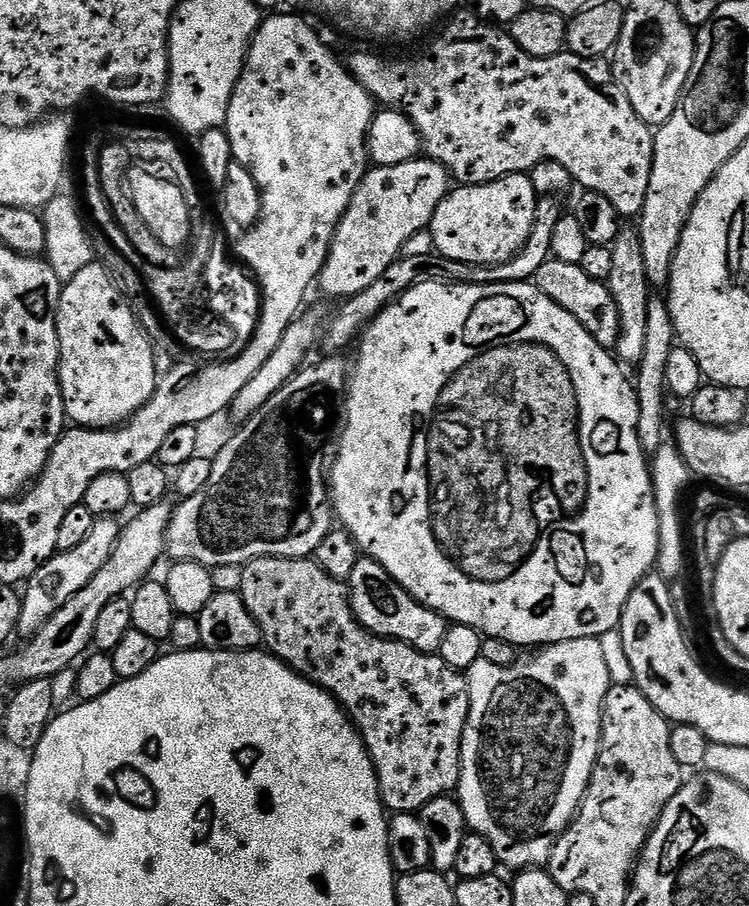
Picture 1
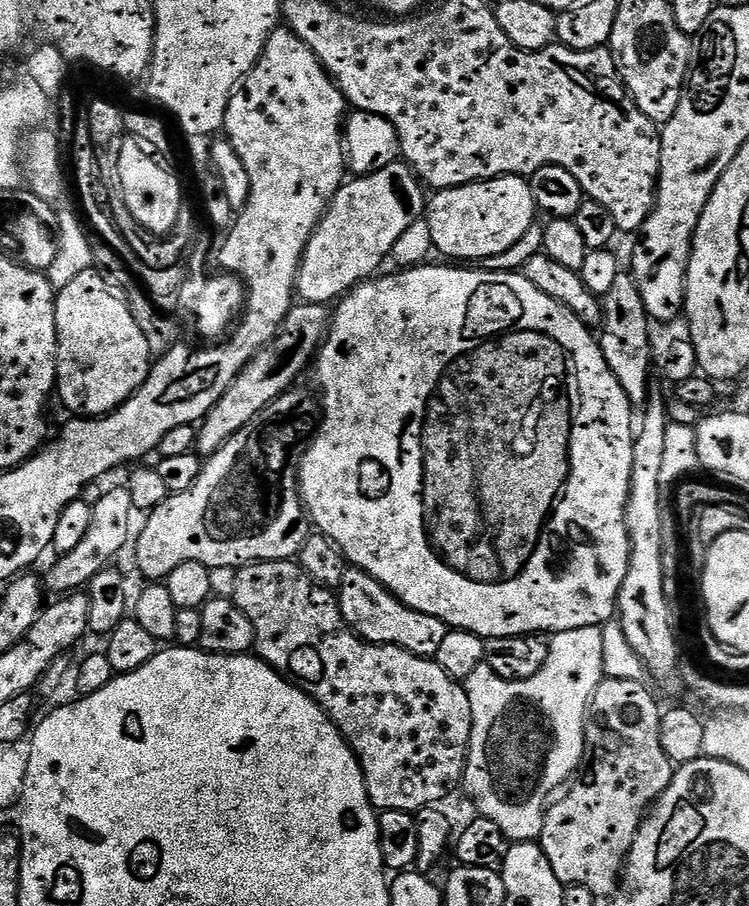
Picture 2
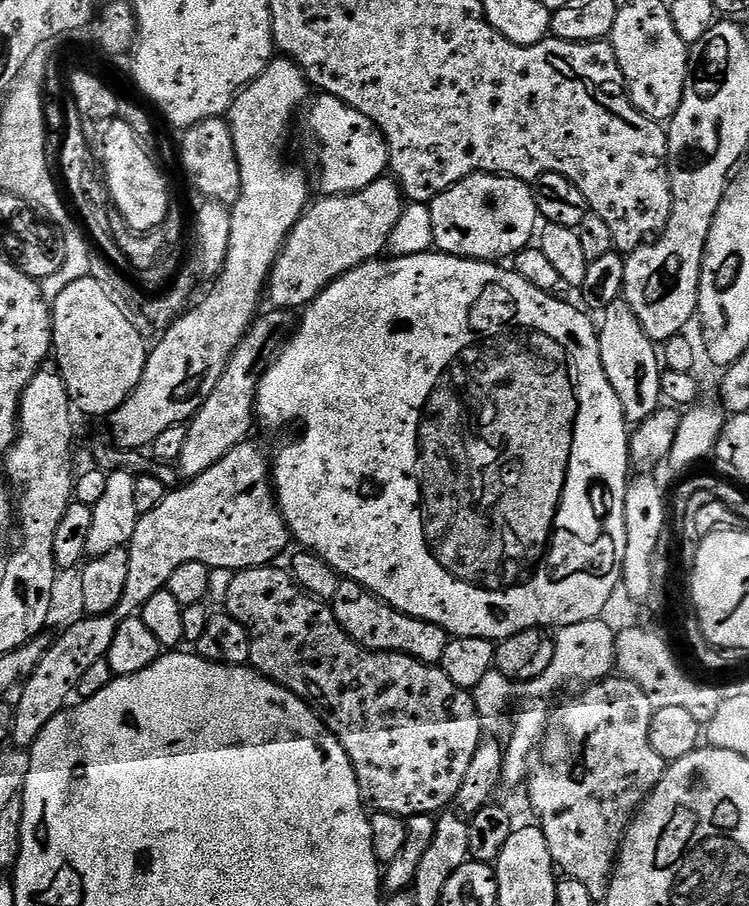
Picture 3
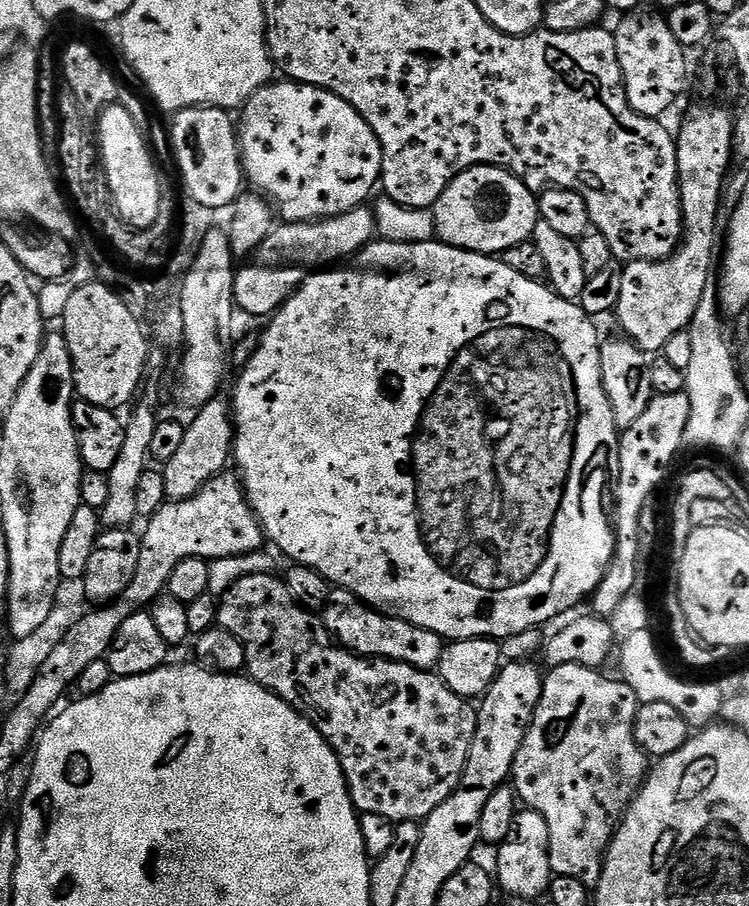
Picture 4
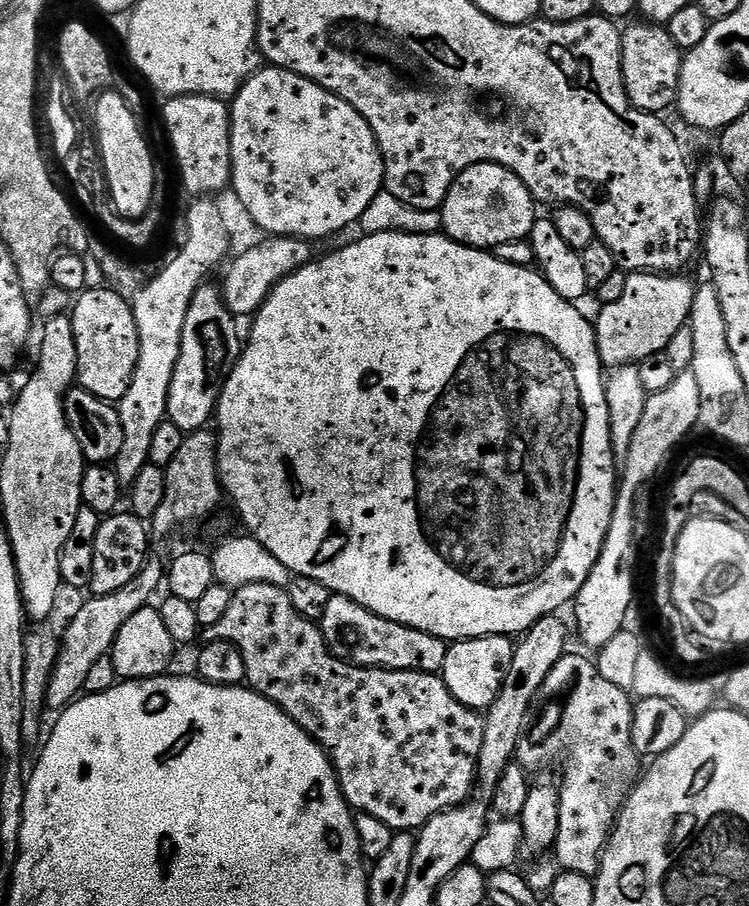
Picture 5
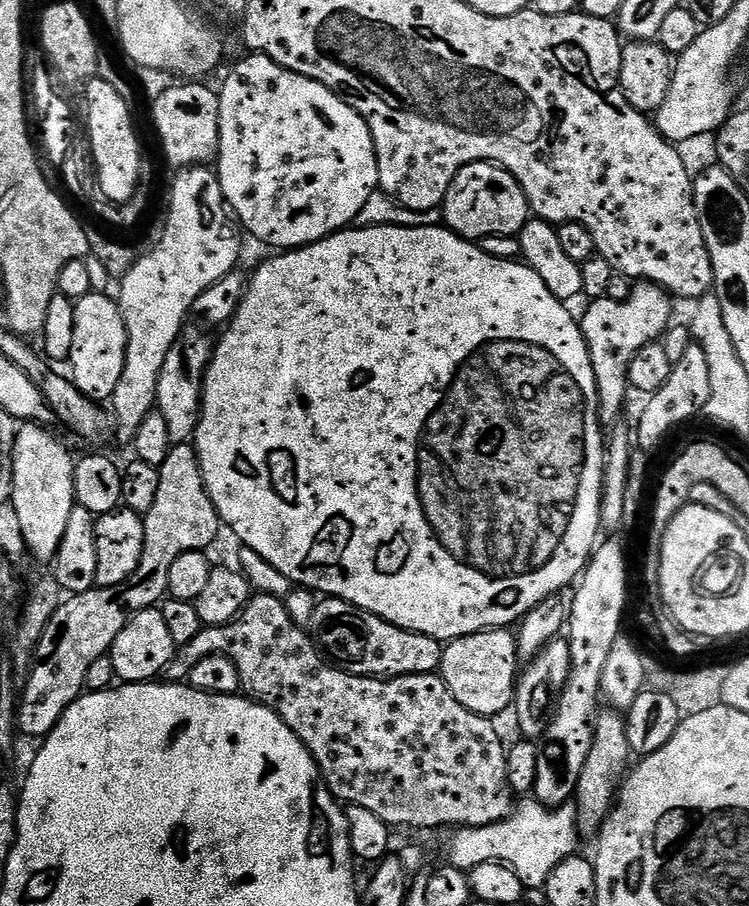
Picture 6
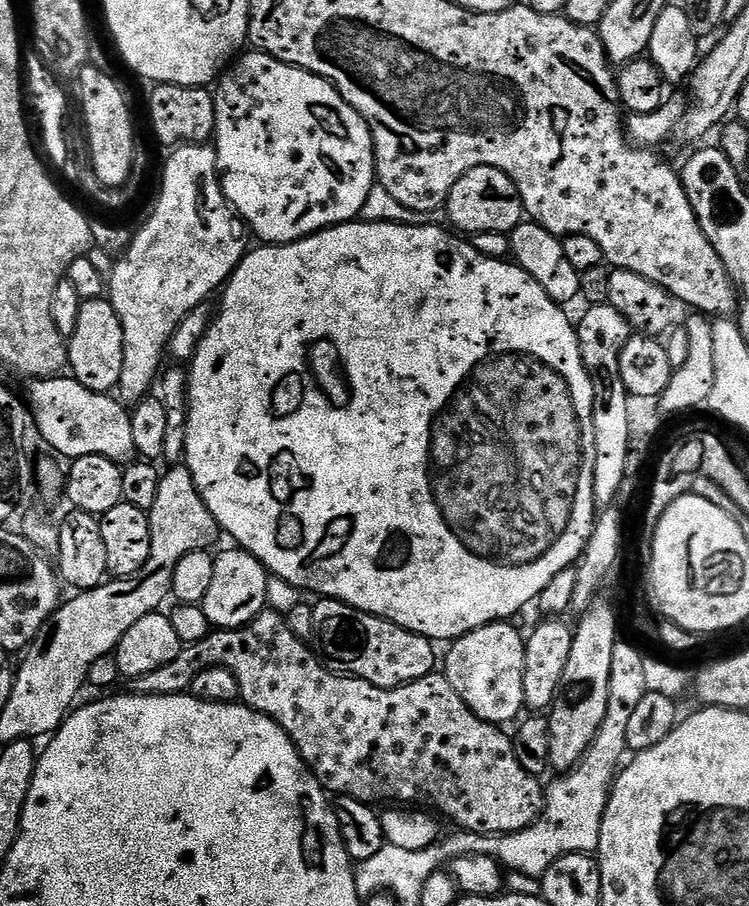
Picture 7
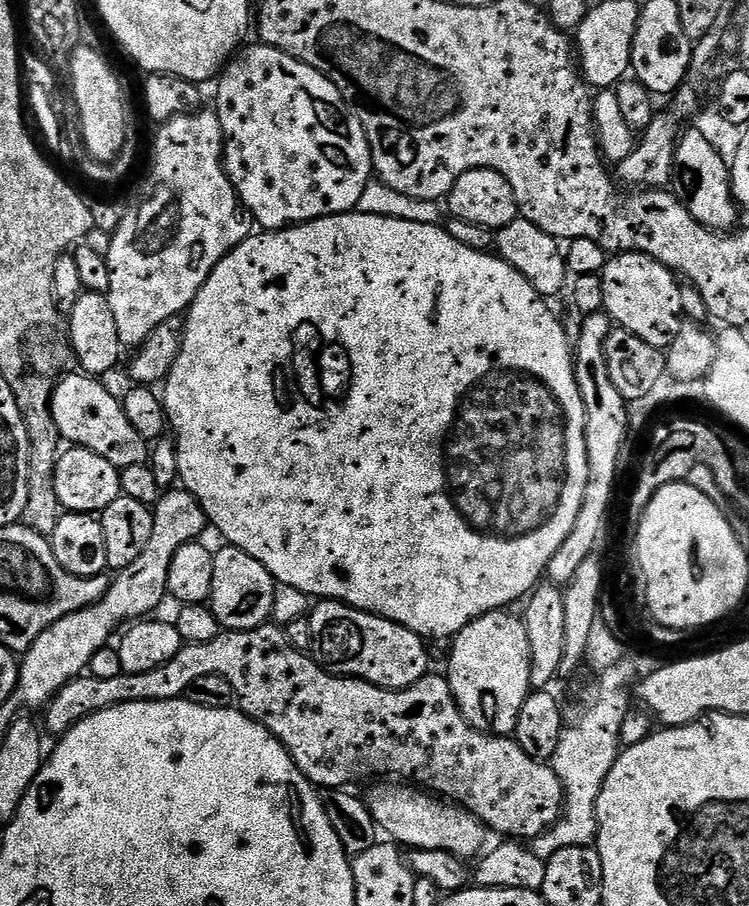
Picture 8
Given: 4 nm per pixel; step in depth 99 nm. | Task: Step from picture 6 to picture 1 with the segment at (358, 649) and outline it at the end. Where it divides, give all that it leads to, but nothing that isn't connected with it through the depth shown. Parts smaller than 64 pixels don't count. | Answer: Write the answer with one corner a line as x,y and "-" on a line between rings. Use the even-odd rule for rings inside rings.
360,558
350,571
346,587
352,614
367,632
384,636
387,640
400,640
419,652
439,653
442,638
446,638
449,621
425,604
418,603
403,586
390,578
390,574
386,574
381,564

